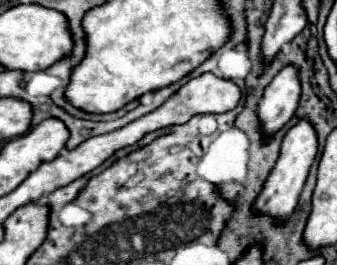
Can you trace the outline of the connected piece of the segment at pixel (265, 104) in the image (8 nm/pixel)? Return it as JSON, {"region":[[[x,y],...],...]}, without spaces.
{"region":[[[284,66],[274,80],[266,86],[262,100],[258,102],[256,116],[262,136],[274,136],[282,126],[290,122],[298,108],[300,82],[296,66]]]}

